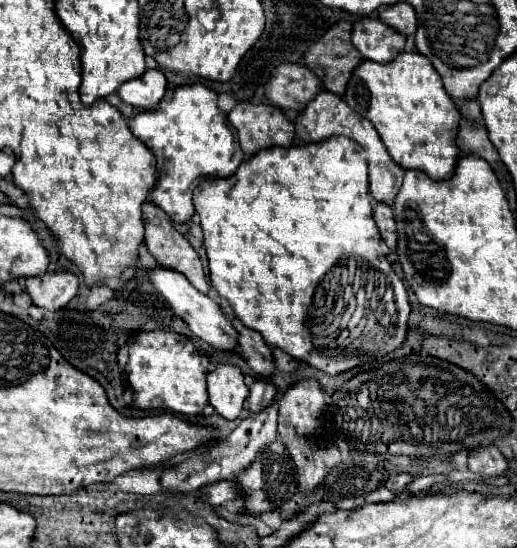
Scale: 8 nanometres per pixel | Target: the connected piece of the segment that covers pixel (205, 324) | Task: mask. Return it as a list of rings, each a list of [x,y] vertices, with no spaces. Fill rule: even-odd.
[[[164,267],[150,269],[150,279],[152,279],[154,287],[164,295],[164,299],[168,301],[172,311],[186,321],[186,325],[192,329],[192,333],[196,337],[200,337],[202,341],[206,341],[210,347],[214,347],[218,351],[234,351],[234,347],[238,345],[238,333],[236,333],[232,321],[220,311],[220,307],[208,295],[200,293],[196,287],[190,285],[190,281],[182,273],[172,271],[172,269],[164,269]]]

